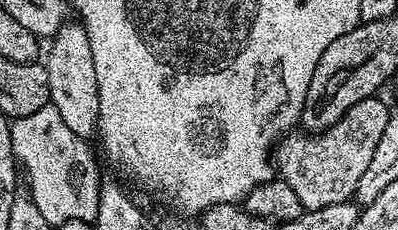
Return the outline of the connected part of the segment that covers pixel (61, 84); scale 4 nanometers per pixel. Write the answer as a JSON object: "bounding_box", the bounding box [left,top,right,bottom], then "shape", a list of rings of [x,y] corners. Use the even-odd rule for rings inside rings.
{"bounding_box":[45,22,99,140],"shape":[[[66,22],[50,41],[51,48],[45,65],[48,70],[50,103],[59,112],[67,128],[77,137],[87,140],[96,133],[99,114],[98,83],[91,54],[90,39],[84,25]],[[74,23],[74,24],[73,24]]]}

